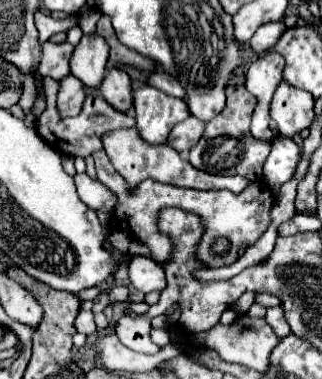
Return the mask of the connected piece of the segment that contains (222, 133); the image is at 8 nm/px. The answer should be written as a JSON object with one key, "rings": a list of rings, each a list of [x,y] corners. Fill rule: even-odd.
{"rings":[[[229,83],[225,87],[225,95],[227,95],[225,109],[207,123],[203,137],[189,151],[189,163],[213,175],[243,175],[249,181],[261,181],[263,165],[271,151],[271,145],[253,139],[249,131],[249,123],[251,123],[251,115],[257,105],[257,99],[245,89],[245,85],[239,85],[239,83]]]}

